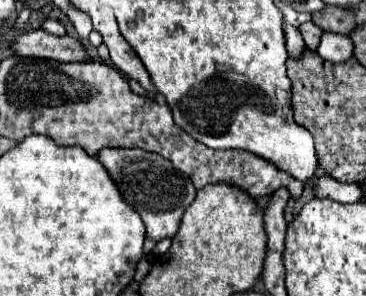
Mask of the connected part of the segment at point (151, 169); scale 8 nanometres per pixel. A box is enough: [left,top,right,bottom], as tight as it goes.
[96,149,196,241]

